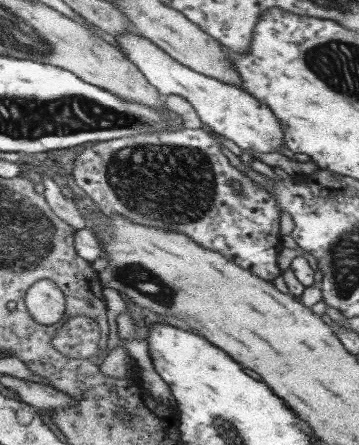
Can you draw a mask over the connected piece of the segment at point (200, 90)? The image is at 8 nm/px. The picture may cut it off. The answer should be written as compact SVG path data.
M125 33L116 38L121 44L122 50L131 62L135 63L139 69L142 70L143 75L147 76L147 81L155 86L159 93L164 97L169 94L177 94L186 99L196 111L200 121L209 125L209 127L221 134L223 137L237 143L243 150L247 152L277 152L281 146L286 146L285 130L283 130L283 123L279 121L275 112L271 111L269 105L262 103L254 95L243 91L241 87L231 86L229 83L223 83L217 78L211 78L209 75L201 74L196 70L191 69L189 66L183 65L181 62L173 59L167 51L163 51L154 42L148 38L142 37L135 33Z

